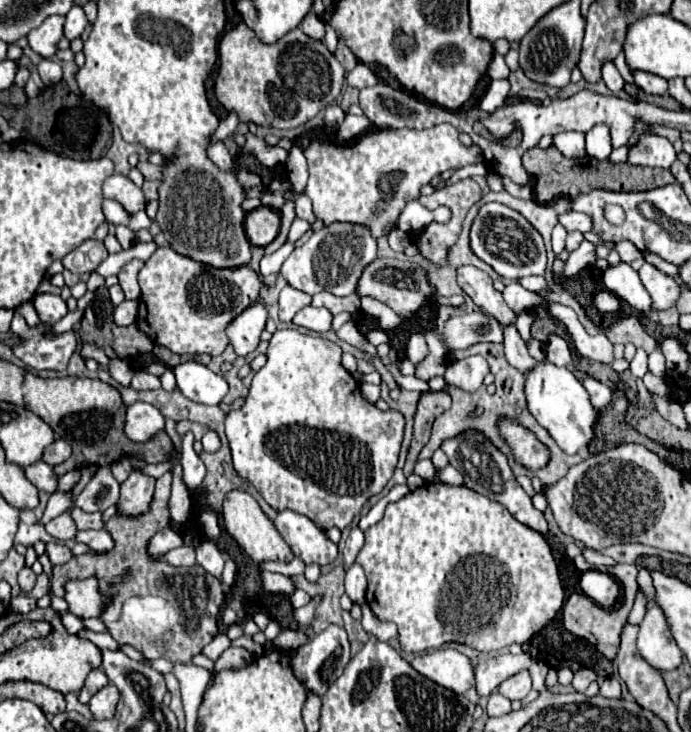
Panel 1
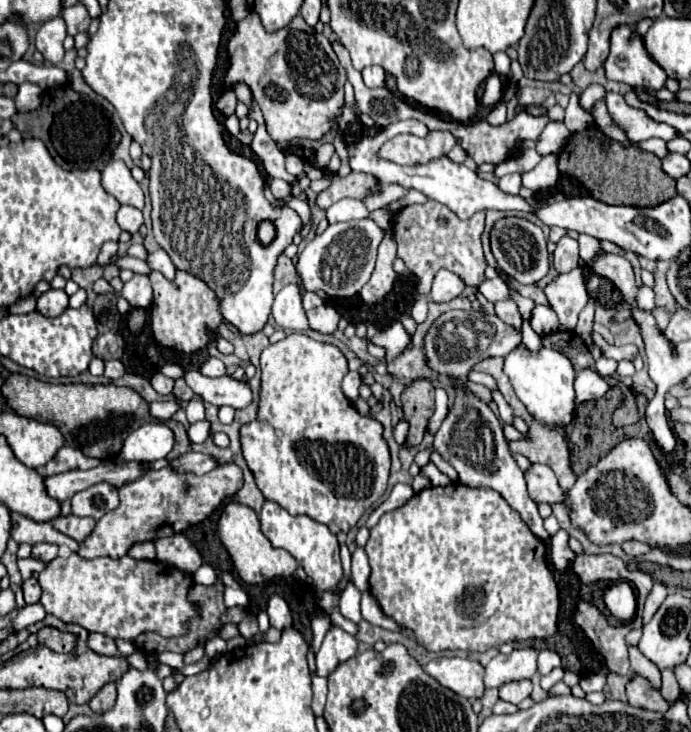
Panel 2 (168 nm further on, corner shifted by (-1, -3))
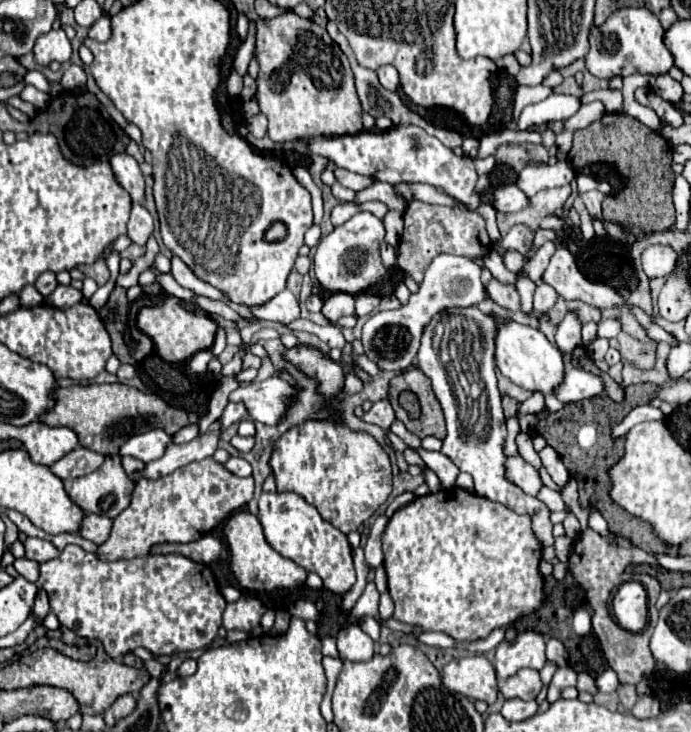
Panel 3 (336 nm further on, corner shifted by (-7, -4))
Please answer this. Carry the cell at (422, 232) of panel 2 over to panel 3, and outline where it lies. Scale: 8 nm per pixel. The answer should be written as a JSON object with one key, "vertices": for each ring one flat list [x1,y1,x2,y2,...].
{"vertices":[[412,199,404,211,404,221,406,221,404,227,408,229,408,237,400,239,398,265,406,273,410,273,416,283,422,283,424,271,428,269,430,261,440,253,452,253,452,255,476,259,476,257,484,257,490,251,486,223,474,211,442,207,442,205,426,205,422,201]]}

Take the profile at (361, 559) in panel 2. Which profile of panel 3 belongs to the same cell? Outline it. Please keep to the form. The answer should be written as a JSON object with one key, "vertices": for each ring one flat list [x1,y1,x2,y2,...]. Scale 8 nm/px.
{"vertices":[[380,515,374,525,370,527,370,535,368,535,368,541,366,541,366,547,364,547,364,553,366,553,366,561,370,567,378,567,382,565,382,533,386,529,386,523,388,523,388,517,386,515]]}

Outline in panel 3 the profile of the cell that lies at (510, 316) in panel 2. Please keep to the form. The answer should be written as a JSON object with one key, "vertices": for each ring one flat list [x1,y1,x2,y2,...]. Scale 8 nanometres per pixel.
{"vertices":[[490,279,488,287,488,297,498,303,500,307,508,309,508,311,518,311,520,309,520,297,518,297,518,289,516,285,506,285,506,283,500,283,498,279]]}

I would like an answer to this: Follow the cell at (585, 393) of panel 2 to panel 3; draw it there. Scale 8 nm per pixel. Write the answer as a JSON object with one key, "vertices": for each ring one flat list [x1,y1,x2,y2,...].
{"vertices":[[568,367,566,377,562,377,562,385,554,389,554,395,562,403,574,403,574,401,600,395,602,391,604,391,604,383,600,377,580,367]]}

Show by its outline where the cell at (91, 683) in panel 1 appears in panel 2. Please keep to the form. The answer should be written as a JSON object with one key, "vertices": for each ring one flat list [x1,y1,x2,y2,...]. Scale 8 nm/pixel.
{"vertices":[[108,682,100,688,100,692,96,692,96,696,88,702,88,706,94,710,94,712,106,712,114,706,114,700,116,700,116,684,114,682]]}

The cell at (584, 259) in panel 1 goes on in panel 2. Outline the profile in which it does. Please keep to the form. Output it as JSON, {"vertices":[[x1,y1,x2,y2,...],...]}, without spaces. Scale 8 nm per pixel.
{"vertices":[[576,266,568,274,556,276,546,288,542,288,552,310,560,318,560,330,574,330,578,322,578,314,582,312,584,304,588,304,586,294,586,280,582,274,582,266]]}

